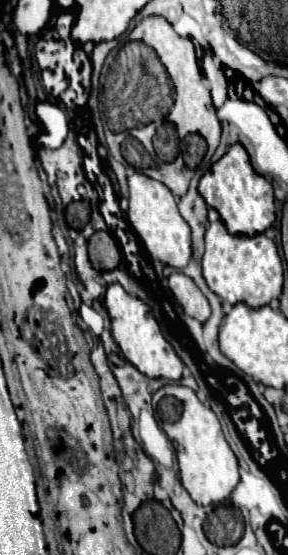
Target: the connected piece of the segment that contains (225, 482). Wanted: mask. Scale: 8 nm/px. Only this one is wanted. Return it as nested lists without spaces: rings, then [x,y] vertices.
[[[177,384],[161,386],[153,394],[153,404],[157,404],[157,418],[161,422],[161,428],[175,446],[181,482],[191,494],[191,498],[201,506],[219,504],[227,500],[239,482],[239,466],[233,450],[223,436],[215,412],[205,406],[191,388]]]

